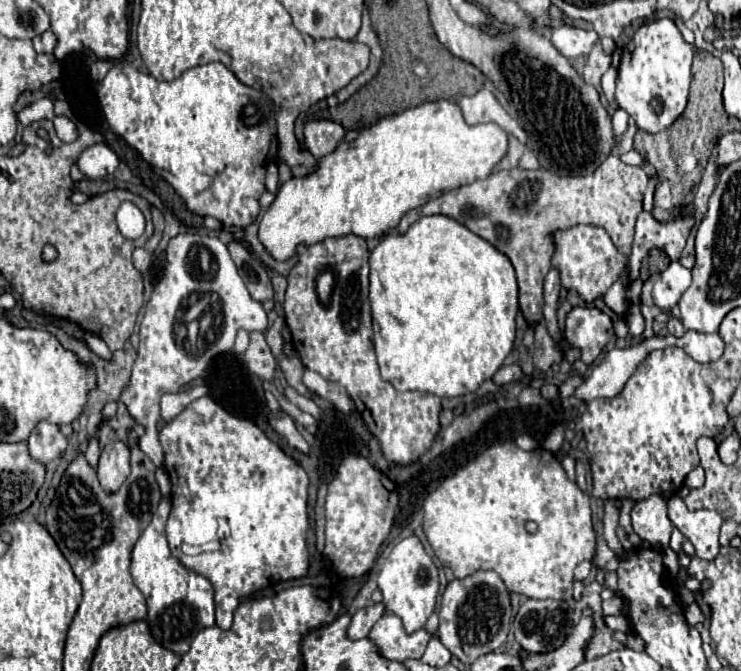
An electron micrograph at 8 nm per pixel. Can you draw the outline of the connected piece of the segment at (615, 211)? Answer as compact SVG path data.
M614 153L588 177L560 177L554 175L546 169L538 169L538 171L526 171L526 169L510 169L510 171L500 171L500 173L492 173L488 179L482 181L474 181L470 185L462 185L456 187L452 191L442 193L440 197L426 203L420 211L422 215L448 215L456 221L460 221L462 225L466 225L470 231L474 231L476 235L480 235L482 239L486 239L488 243L492 243L498 251L502 251L504 255L508 255L508 259L512 261L514 269L516 269L516 277L518 277L518 287L520 287L520 309L526 317L528 323L536 323L542 319L542 281L546 277L546 273L550 271L550 257L554 253L554 245L552 245L552 231L556 229L566 229L578 223L590 223L590 225L598 225L604 227L608 231L608 235L612 237L614 245L618 247L620 253L630 255L632 251L632 241L634 241L634 225L636 225L636 217L642 208L642 195L646 183L648 183L648 175L644 173L644 169L640 167L630 167L626 163L622 163Z

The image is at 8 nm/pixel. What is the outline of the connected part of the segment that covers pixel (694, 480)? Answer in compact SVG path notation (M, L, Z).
M696 467L696 469L692 469L688 475L686 475L684 485L689 488L699 488L705 482L705 472L702 467Z

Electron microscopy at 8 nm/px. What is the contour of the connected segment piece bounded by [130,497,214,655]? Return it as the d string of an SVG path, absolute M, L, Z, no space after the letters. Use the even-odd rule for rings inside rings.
M162 497L150 525L144 529L140 539L132 551L132 579L136 587L142 591L148 603L146 623L152 631L152 637L166 649L176 655L184 655L190 649L190 641L198 635L198 631L214 625L214 589L212 583L186 569L168 549L164 525L170 513L170 499Z

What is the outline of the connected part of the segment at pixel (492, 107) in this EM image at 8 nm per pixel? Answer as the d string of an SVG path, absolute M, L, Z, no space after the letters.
M480 89L476 95L472 97L462 97L458 101L462 113L464 113L464 119L466 123L470 125L476 125L476 123L488 123L488 121L494 121L498 123L502 129L506 129L508 133L512 133L520 143L526 145L528 141L528 135L526 131L516 123L516 119L512 119L506 109L498 103L496 95L488 89Z

